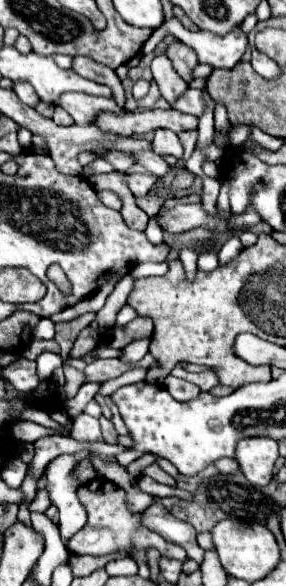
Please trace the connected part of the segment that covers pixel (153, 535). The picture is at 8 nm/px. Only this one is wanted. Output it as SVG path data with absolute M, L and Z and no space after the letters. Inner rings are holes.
M95 478L93 482L83 484L83 488L79 488L79 502L87 508L87 524L67 544L73 554L77 554L77 556L83 556L83 554L105 556L111 552L125 550L133 556L139 550L155 548L155 550L159 550L161 556L167 556L167 558L175 558L175 560L187 558L187 554L181 546L167 542L163 536L159 536L157 532L151 532L149 528L143 526L141 514L131 512L127 506L127 492L121 486L113 484L111 480Z

